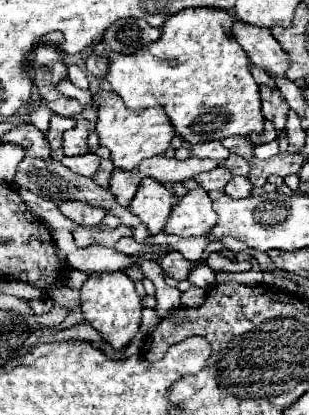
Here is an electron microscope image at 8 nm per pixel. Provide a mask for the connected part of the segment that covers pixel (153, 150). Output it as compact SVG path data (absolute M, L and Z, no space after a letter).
M101 90L97 96L93 96L93 102L97 104L99 114L97 122L99 144L111 152L111 162L115 164L115 168L135 170L141 164L141 160L165 154L167 148L171 146L171 138L175 136L175 132L171 130L163 110L151 108L143 110L141 114L131 112L123 106L123 100L117 98L117 94L111 90Z

